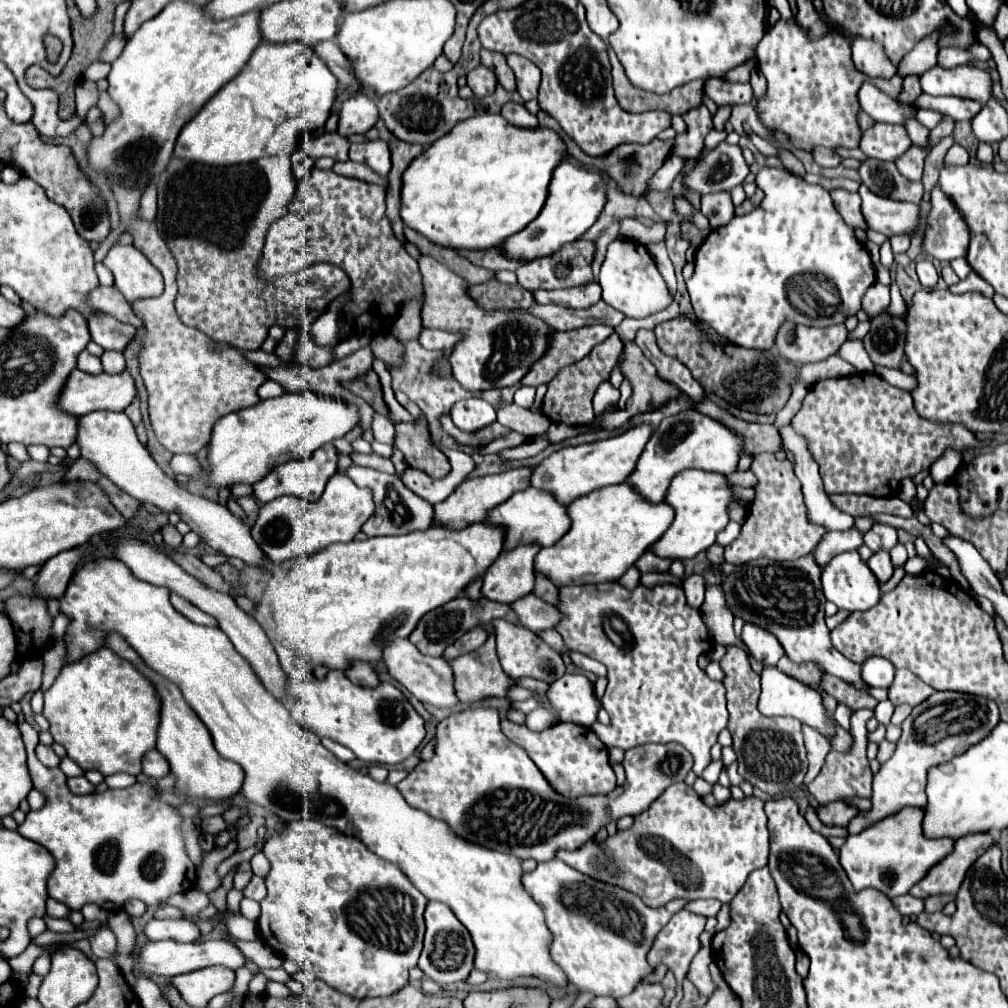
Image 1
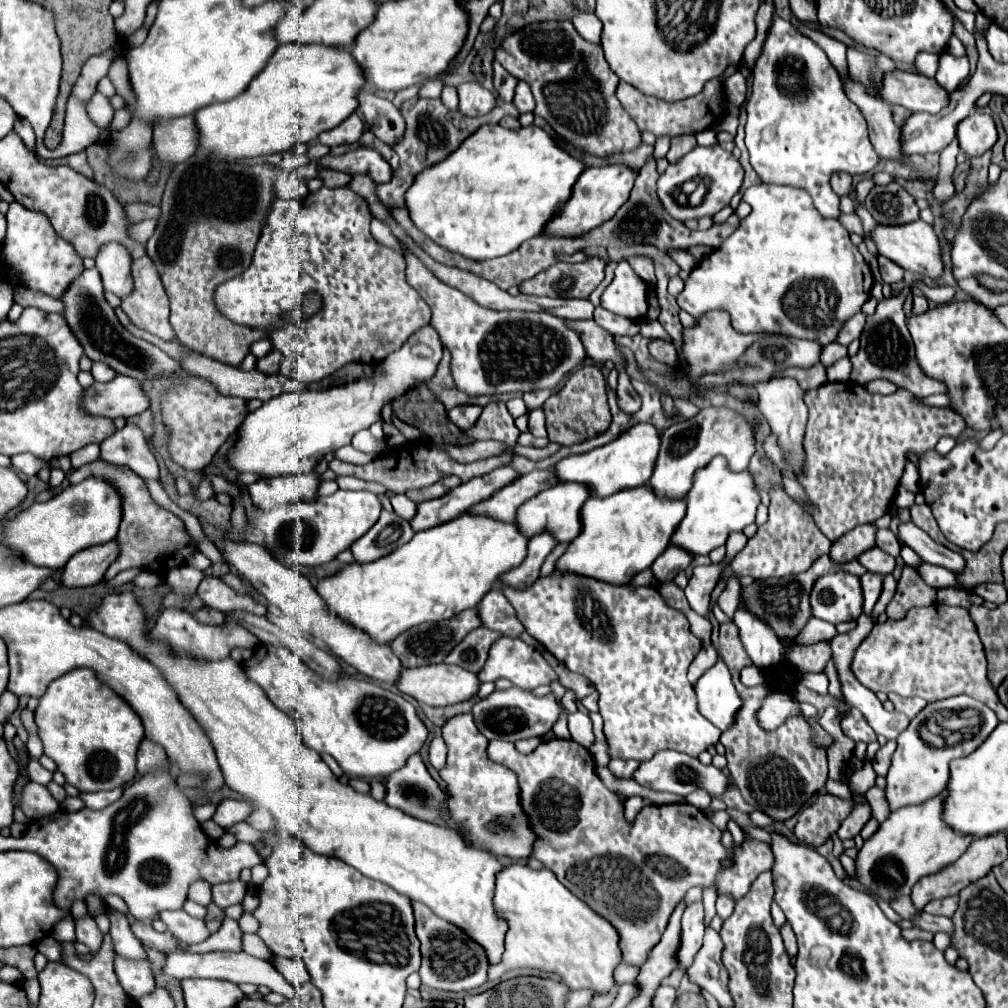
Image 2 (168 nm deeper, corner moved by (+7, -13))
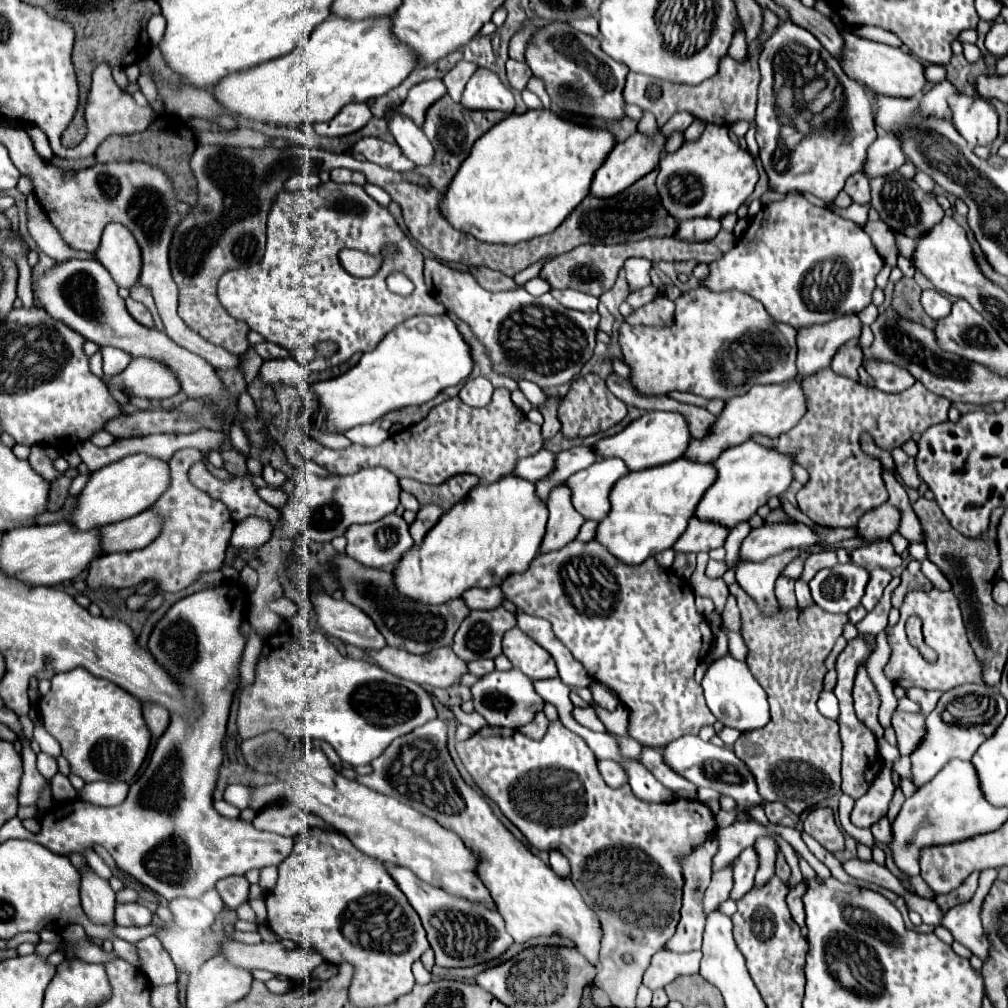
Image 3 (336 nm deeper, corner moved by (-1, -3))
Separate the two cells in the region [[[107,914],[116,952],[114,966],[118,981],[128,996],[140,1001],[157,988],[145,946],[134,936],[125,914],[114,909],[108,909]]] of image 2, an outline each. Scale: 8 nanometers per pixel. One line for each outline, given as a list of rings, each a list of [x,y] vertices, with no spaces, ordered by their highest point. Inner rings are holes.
[[[108,909],[107,914],[110,918],[109,933],[113,940],[116,955],[131,961],[147,960],[145,946],[134,936],[125,914],[114,909]]]
[[[115,955],[114,966],[123,990],[134,1001],[140,1001],[157,988],[150,963],[147,960],[131,961]]]

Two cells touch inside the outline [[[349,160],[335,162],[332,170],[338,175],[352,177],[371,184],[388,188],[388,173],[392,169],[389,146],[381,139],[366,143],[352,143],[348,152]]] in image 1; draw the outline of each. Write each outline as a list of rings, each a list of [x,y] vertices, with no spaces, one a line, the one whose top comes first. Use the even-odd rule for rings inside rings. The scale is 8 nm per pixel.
[[[381,139],[350,144],[348,157],[351,161],[367,165],[383,178],[387,178],[392,169],[389,146]]]
[[[347,160],[344,162],[335,162],[334,164],[332,170],[338,173],[338,175],[352,177],[371,184],[379,184],[384,190],[388,188],[388,179],[379,176],[363,163]]]

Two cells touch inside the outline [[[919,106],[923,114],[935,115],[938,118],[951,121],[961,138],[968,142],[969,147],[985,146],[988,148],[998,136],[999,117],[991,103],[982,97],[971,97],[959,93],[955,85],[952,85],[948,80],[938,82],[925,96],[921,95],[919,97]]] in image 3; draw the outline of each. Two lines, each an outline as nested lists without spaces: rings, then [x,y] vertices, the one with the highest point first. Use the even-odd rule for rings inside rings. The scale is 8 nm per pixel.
[[[948,80],[940,81],[935,84],[925,96],[919,97],[919,106],[923,114],[935,115],[938,118],[945,118],[951,121],[952,112],[948,107],[948,97],[959,93],[955,85]]]
[[[956,93],[948,97],[951,122],[969,147],[989,147],[998,136],[999,117],[991,103],[982,97]]]

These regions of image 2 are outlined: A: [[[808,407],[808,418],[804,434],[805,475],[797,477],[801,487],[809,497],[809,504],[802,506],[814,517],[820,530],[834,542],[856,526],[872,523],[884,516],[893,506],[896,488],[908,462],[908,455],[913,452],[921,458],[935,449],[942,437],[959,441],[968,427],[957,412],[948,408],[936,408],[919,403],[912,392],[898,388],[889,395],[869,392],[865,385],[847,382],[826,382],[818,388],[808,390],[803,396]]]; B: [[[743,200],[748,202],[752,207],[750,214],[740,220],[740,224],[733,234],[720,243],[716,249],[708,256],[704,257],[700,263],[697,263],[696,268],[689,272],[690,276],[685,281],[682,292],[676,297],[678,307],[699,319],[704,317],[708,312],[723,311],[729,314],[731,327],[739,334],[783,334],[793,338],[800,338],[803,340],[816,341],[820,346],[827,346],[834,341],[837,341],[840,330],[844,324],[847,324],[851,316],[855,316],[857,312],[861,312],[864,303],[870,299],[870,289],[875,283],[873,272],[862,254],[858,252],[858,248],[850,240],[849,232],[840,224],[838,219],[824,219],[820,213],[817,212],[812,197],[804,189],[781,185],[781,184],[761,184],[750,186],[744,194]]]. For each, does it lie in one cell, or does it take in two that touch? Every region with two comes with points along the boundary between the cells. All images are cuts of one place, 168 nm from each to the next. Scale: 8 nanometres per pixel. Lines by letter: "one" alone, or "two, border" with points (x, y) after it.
A: one
B: one

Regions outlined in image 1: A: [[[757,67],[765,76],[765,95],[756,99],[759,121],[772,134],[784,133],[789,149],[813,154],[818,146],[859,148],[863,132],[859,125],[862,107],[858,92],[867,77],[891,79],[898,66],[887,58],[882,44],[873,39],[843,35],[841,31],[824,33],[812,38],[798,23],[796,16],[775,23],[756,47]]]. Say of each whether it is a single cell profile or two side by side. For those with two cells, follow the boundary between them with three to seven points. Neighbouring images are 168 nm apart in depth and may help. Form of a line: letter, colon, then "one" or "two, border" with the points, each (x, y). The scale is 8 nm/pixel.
A: two, border (849, 37), (852, 63), (866, 77)

